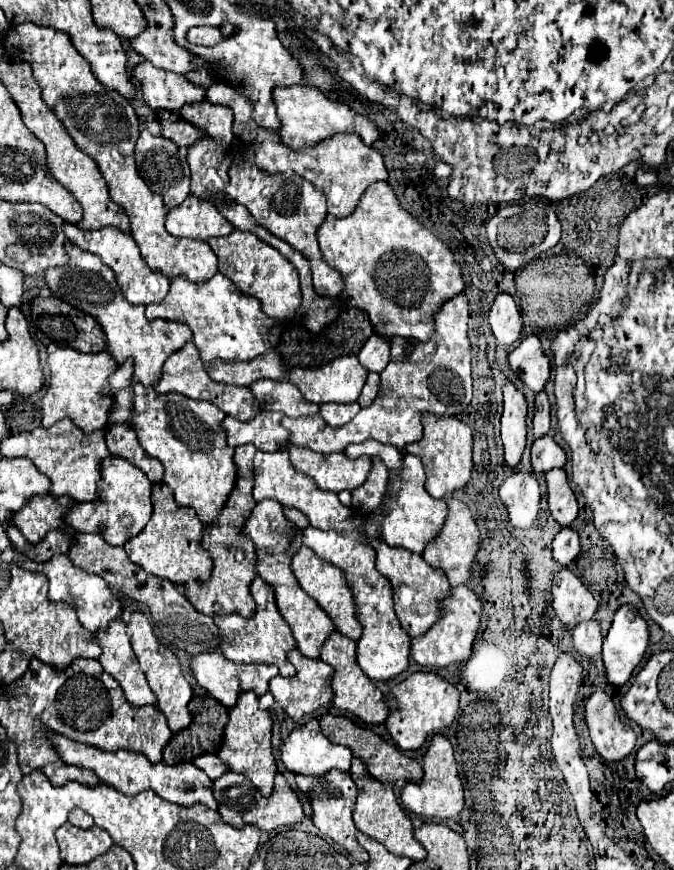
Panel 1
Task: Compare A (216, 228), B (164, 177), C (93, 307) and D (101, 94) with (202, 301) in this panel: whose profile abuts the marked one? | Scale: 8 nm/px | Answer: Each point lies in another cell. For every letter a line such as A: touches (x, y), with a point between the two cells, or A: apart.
A: apart
B: apart
C: touches (170, 320)
D: touches (193, 280)

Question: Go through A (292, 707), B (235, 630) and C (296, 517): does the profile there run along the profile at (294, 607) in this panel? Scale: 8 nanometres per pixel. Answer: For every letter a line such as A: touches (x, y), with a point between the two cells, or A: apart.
A: touches (304, 655)
B: touches (277, 608)
C: touches (289, 520)

